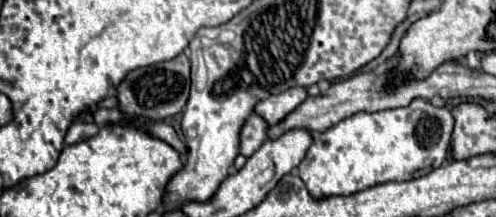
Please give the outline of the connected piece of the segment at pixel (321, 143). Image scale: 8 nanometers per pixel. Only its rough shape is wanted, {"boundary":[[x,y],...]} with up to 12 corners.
{"boundary":[[423,98],[357,112],[299,164],[313,198],[439,168],[453,116]]}

